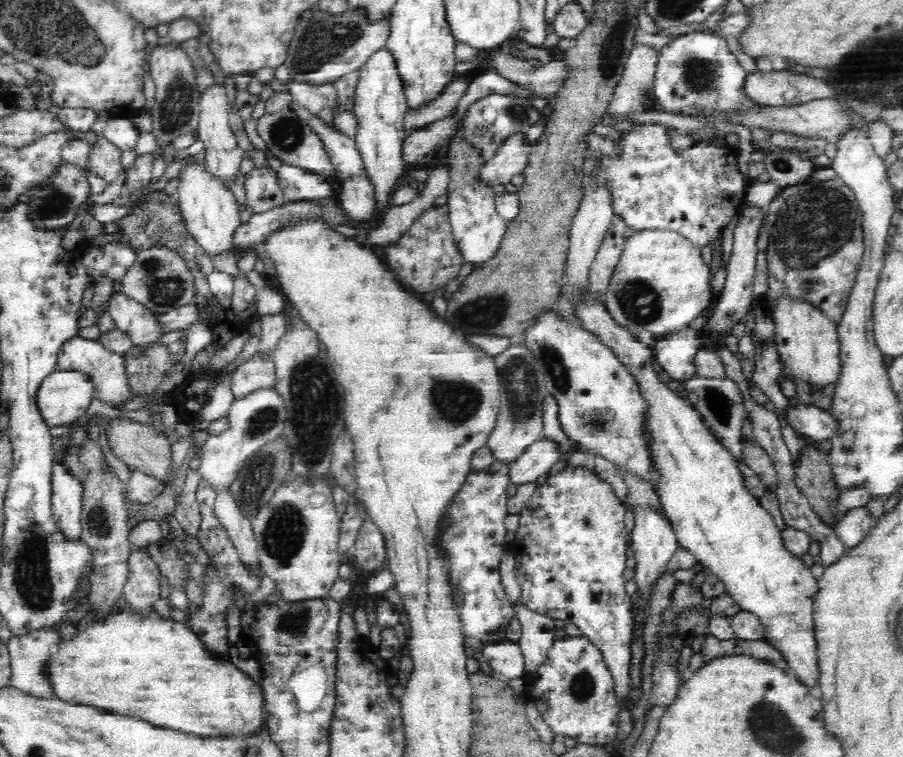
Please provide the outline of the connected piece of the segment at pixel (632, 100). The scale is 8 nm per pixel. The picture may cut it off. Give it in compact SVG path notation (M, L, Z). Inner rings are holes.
M636 44L628 54L619 85L615 88L608 112L613 117L624 118L631 111L644 111L640 104L640 92L653 80L659 56L652 44Z

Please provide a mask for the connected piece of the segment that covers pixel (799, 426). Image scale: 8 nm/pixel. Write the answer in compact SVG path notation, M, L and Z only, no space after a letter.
M800 402L786 408L784 420L798 435L816 441L826 441L837 426L828 410Z

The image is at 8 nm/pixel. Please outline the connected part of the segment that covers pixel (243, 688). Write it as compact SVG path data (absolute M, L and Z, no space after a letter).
M126 609L95 619L68 640L58 637L56 644L48 648L44 663L42 676L48 681L54 697L69 703L90 705L103 712L146 720L158 728L204 736L238 736L254 732L256 724L260 724L264 717L261 685L256 686L232 664L216 664L216 660L200 648L200 642L184 623L164 618L154 611L140 613Z

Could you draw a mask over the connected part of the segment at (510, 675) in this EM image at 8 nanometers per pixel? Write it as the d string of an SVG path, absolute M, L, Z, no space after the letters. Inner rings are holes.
M510 640L492 642L483 648L483 661L492 669L492 674L508 682L526 674L525 656L519 643Z

